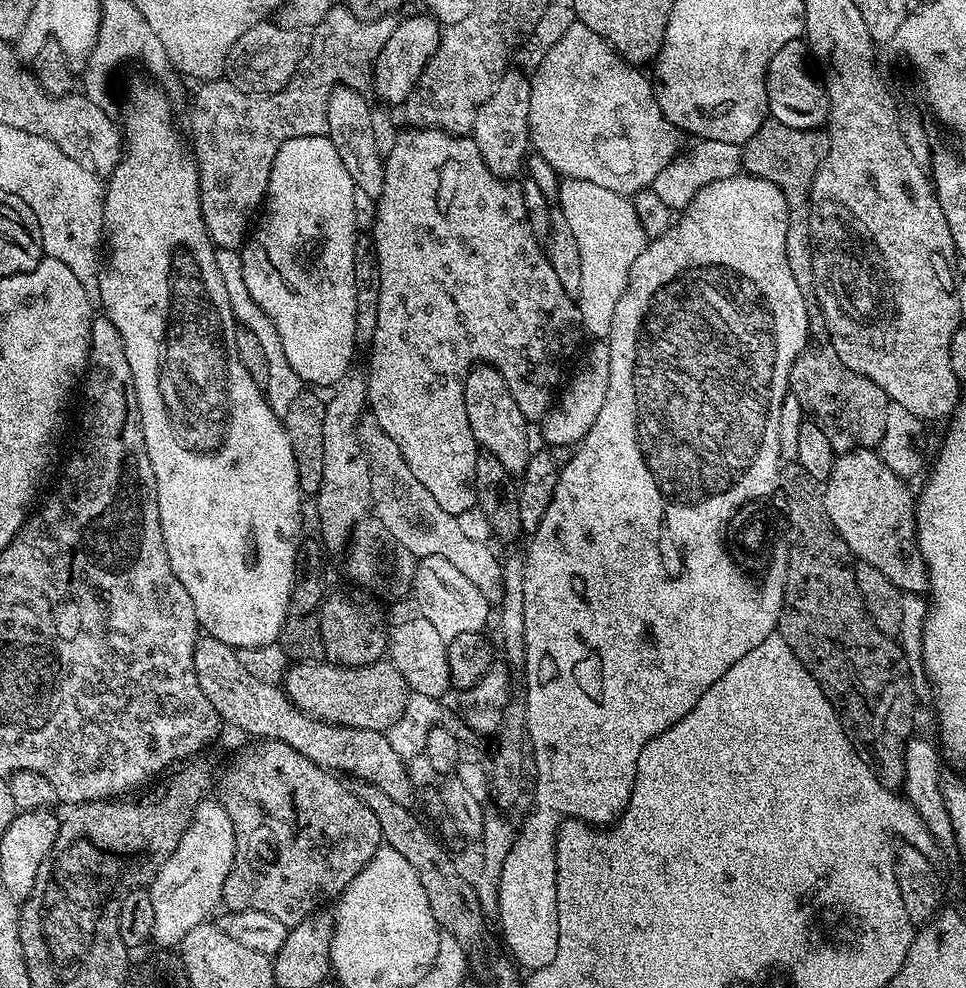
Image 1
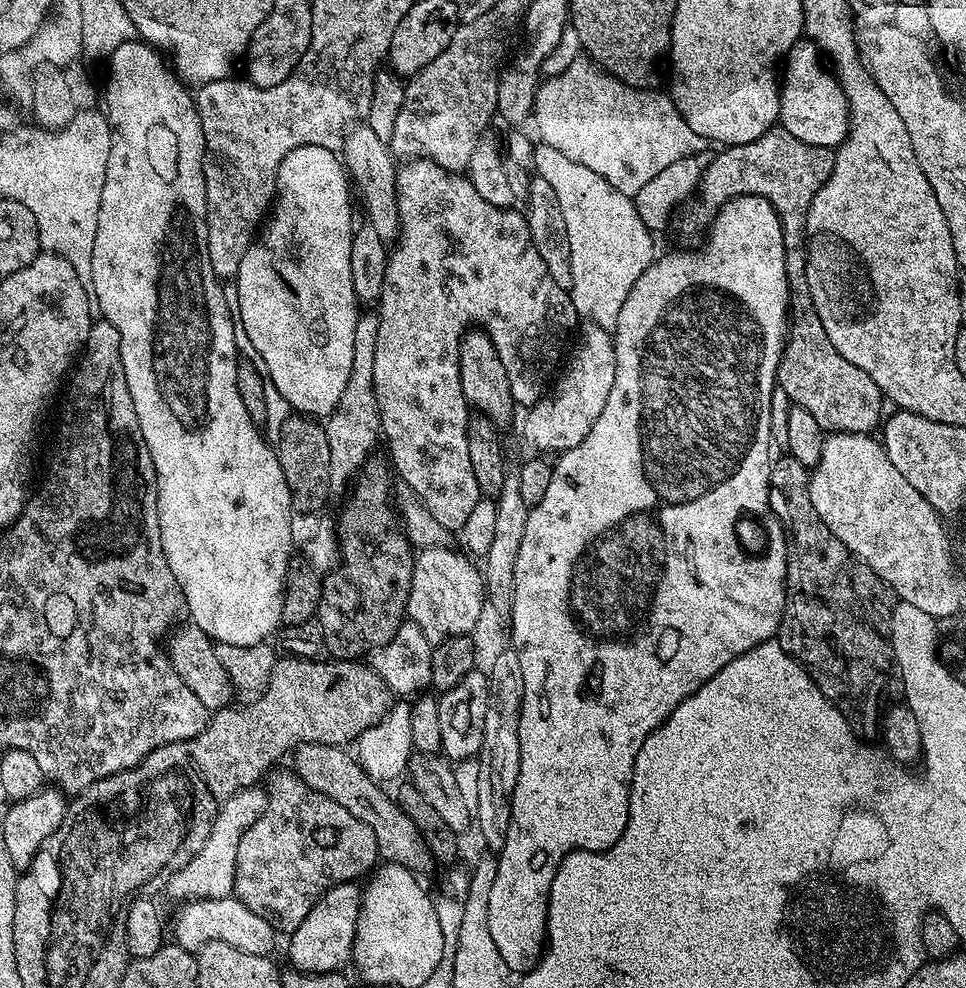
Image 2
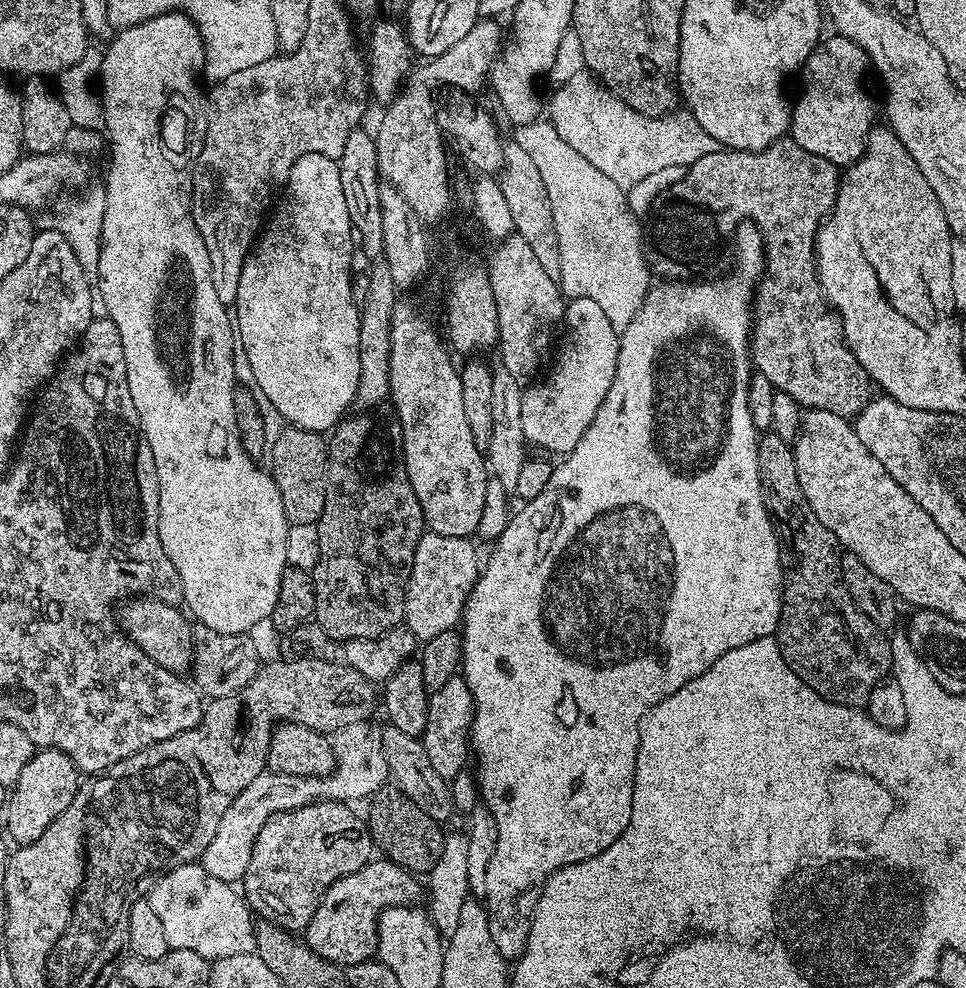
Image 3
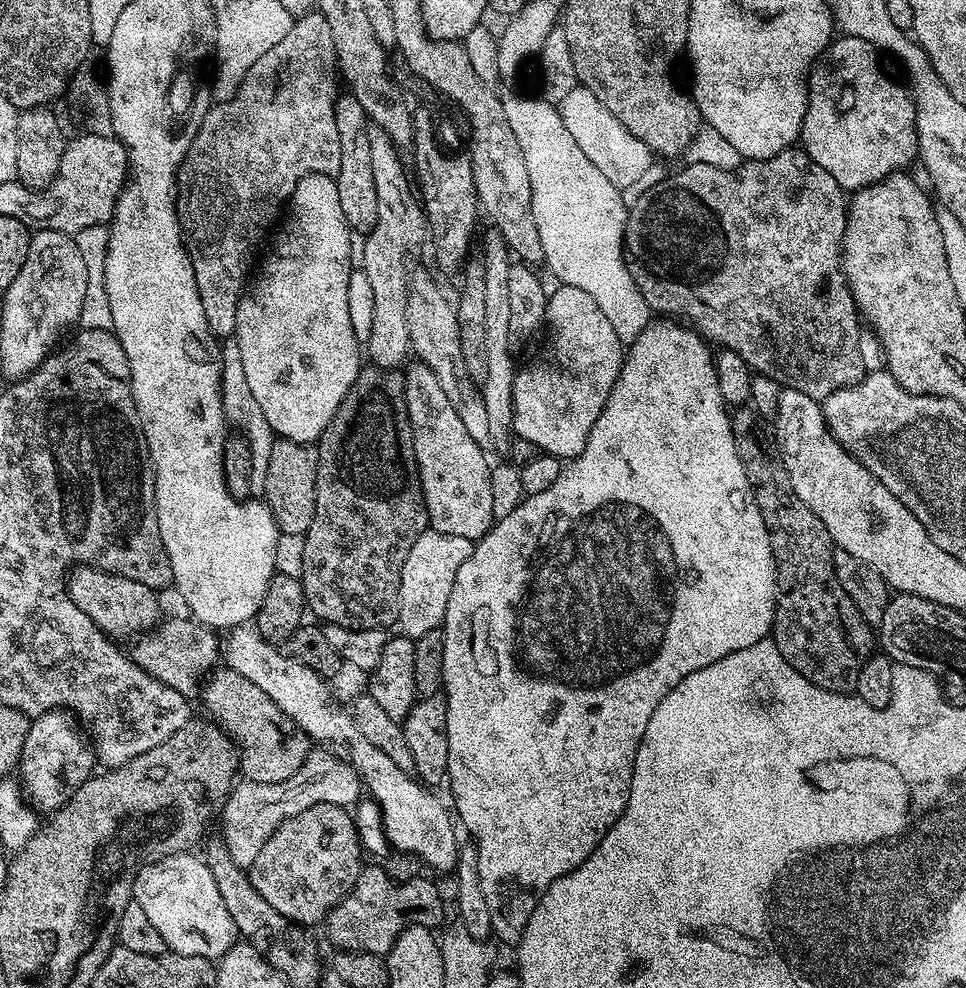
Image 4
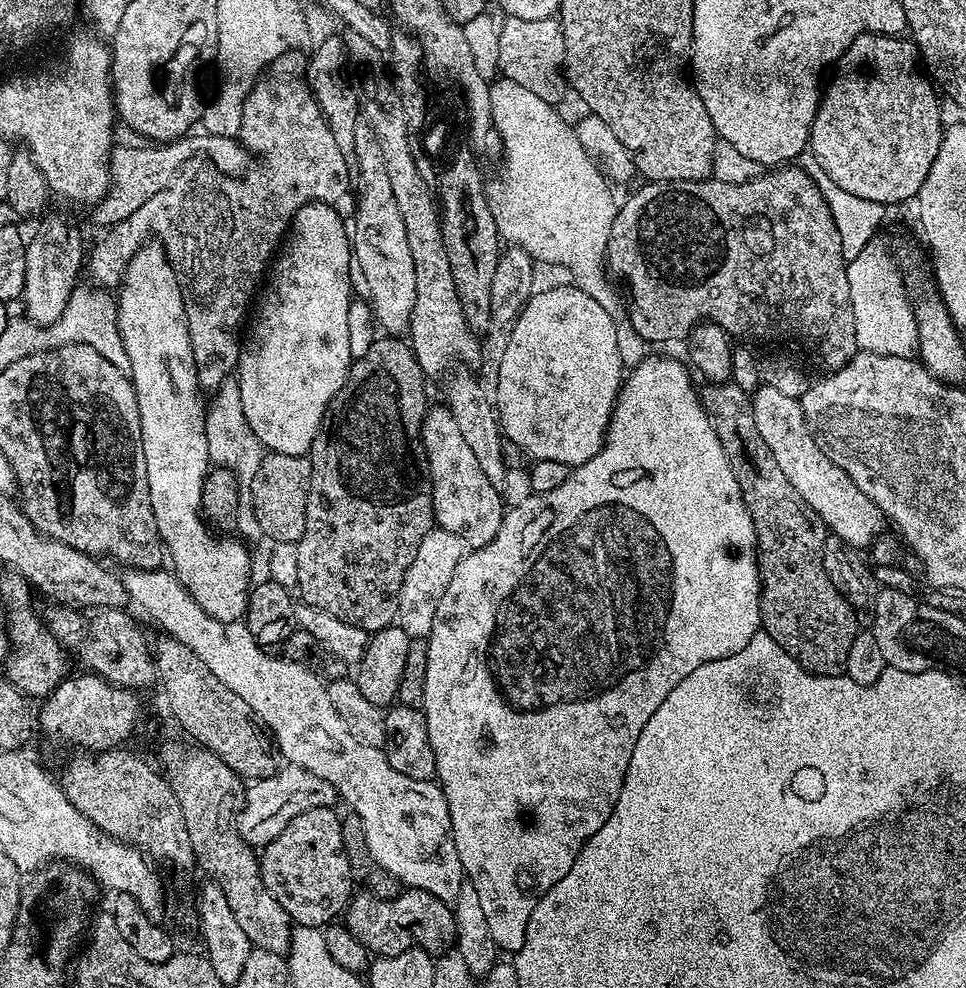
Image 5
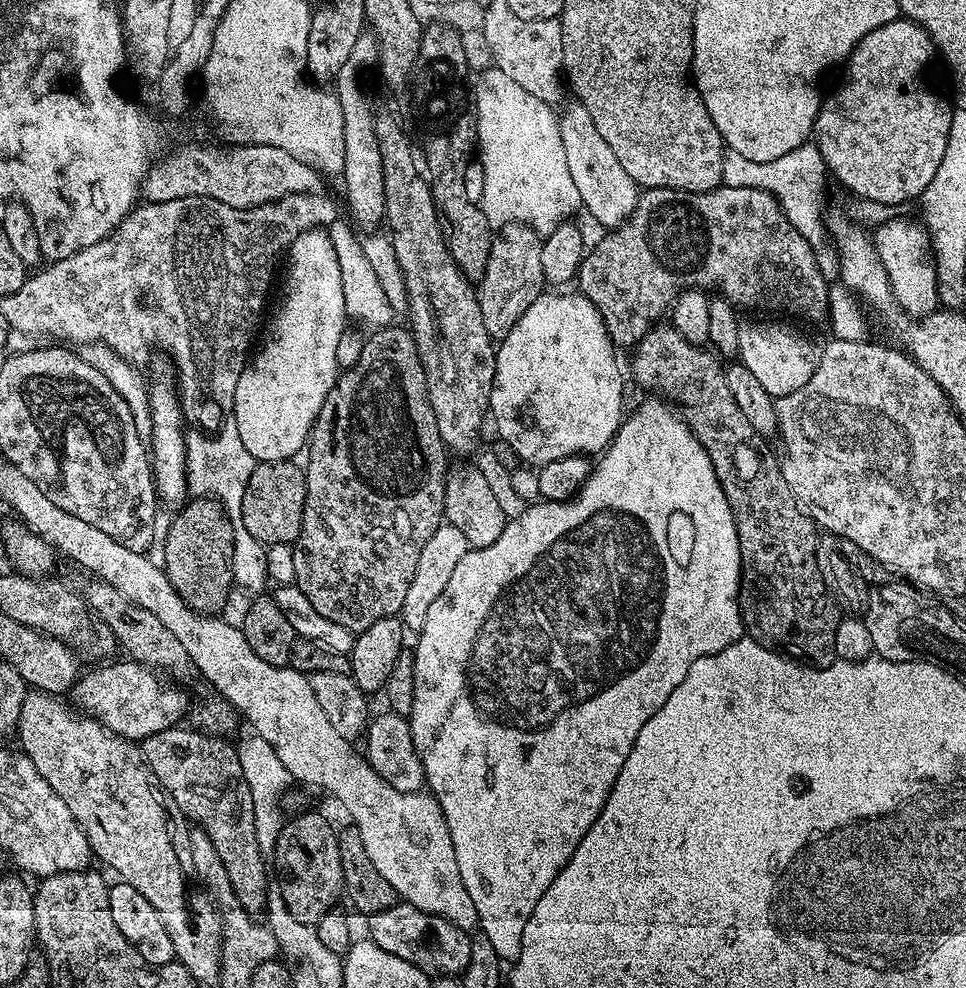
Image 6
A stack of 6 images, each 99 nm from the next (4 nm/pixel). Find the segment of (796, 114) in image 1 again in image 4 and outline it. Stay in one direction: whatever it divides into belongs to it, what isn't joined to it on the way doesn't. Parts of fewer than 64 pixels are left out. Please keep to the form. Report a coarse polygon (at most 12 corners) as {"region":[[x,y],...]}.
{"region":[[840,34],[806,81],[799,143],[845,190],[918,156],[915,103]]}

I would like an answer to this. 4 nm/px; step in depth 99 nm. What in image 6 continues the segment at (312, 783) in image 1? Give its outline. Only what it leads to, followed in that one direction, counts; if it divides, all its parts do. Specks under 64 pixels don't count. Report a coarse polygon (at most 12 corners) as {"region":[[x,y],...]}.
{"region":[[304,812],[270,859],[298,922],[315,926],[344,892],[337,829]]}

